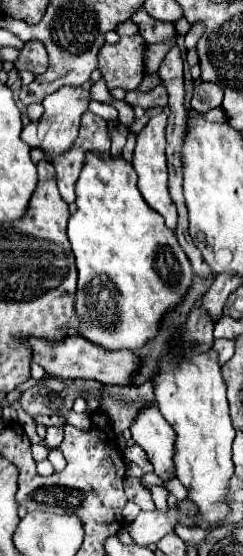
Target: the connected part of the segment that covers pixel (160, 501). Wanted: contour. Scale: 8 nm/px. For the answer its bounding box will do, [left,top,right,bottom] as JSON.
[143,483,169,511]

